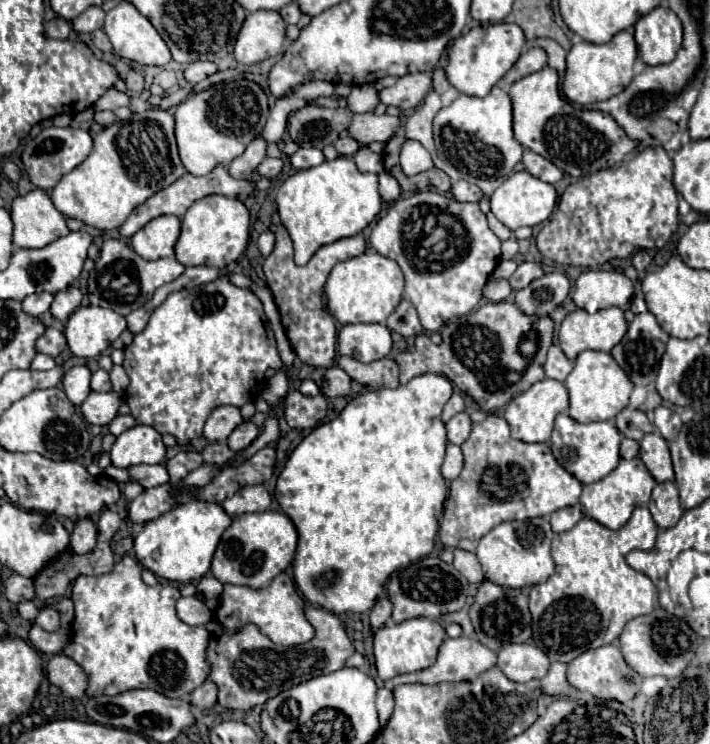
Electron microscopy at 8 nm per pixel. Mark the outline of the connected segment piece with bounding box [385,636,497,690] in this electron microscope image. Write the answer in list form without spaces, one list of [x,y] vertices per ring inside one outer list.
[[[459,636],[459,638],[447,638],[443,644],[441,644],[441,650],[439,650],[439,656],[437,656],[437,662],[431,666],[431,668],[425,668],[421,672],[413,672],[413,674],[399,674],[397,678],[391,678],[385,682],[385,688],[393,690],[395,686],[399,684],[441,684],[441,682],[471,682],[475,680],[479,674],[487,672],[489,668],[493,668],[497,664],[497,654],[493,650],[489,650],[487,646],[483,646],[479,640],[473,640],[473,638],[465,638],[465,636]]]

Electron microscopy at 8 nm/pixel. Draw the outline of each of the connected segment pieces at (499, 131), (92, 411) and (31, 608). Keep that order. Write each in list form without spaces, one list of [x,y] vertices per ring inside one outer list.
[[[493,86],[485,98],[461,94],[451,106],[441,108],[433,120],[433,134],[441,138],[441,146],[451,164],[463,174],[475,178],[505,178],[521,162],[523,146],[513,136],[513,116],[509,94]]]
[[[91,392],[81,404],[81,412],[89,424],[109,426],[109,422],[117,416],[119,406],[121,396],[117,392]]]
[[[25,600],[25,602],[20,602],[17,605],[17,612],[22,618],[34,622],[39,614],[39,609],[35,606],[33,601]]]

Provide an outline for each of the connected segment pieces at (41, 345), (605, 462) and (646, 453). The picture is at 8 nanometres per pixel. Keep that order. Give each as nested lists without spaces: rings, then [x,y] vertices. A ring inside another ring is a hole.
[[[47,328],[45,334],[37,340],[37,352],[47,354],[51,358],[57,358],[65,346],[67,346],[67,342],[65,342],[63,332],[59,332],[55,328]]]
[[[559,414],[555,418],[555,428],[551,436],[551,450],[557,462],[569,470],[581,484],[591,484],[605,478],[619,464],[619,444],[621,434],[613,422],[589,422],[581,424],[569,414]]]
[[[651,432],[641,440],[641,460],[657,482],[671,482],[675,478],[667,440],[659,432]]]

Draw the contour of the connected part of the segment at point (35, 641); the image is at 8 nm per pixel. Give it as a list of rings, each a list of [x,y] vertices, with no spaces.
[[[37,624],[29,630],[29,640],[31,644],[45,654],[59,654],[63,648],[69,644],[69,632],[67,630],[57,630],[57,632],[45,632]]]

